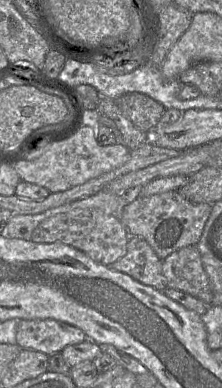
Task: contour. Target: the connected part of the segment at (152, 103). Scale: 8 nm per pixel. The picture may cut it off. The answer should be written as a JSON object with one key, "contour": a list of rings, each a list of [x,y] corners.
{"contour":[[[128,92],[112,98],[126,116],[140,130],[150,133],[160,122],[166,108],[148,95]]]}

